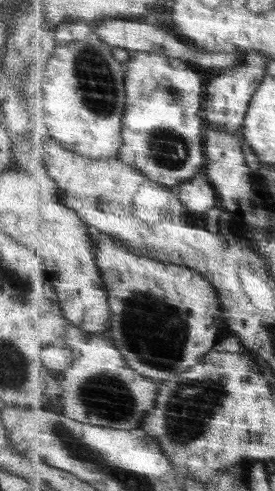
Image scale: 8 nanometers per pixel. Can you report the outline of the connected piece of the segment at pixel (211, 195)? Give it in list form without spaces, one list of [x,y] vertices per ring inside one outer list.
[[[198,175],[198,177],[194,179],[194,183],[192,183],[191,180],[184,186],[180,187],[180,189],[181,201],[186,205],[187,208],[190,209],[190,213],[194,214],[195,216],[207,214],[208,211],[210,211],[210,209],[214,209],[214,207],[221,207],[220,195],[217,193],[208,177]]]

